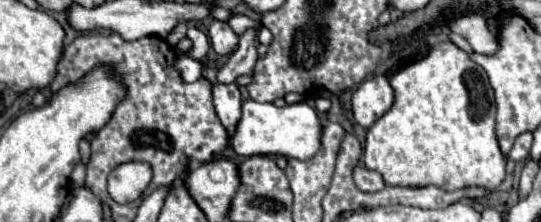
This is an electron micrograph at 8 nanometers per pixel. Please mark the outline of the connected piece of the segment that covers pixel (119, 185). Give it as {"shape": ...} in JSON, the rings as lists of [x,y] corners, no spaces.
{"shape":[[[124,163],[118,165],[108,177],[108,193],[116,203],[136,201],[148,187],[152,171],[148,163]]]}

